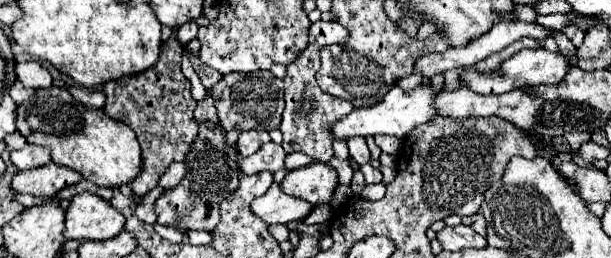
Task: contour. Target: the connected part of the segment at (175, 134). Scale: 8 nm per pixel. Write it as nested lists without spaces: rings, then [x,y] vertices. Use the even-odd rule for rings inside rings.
[[[176,28],[168,42],[162,44],[160,60],[152,70],[144,70],[144,74],[124,76],[116,82],[104,84],[106,104],[104,112],[118,120],[128,124],[142,146],[144,154],[144,174],[132,182],[132,188],[136,194],[146,194],[152,190],[158,182],[158,178],[166,172],[172,160],[182,162],[186,152],[190,150],[190,144],[196,138],[196,126],[194,126],[194,108],[196,100],[190,94],[190,80],[182,74],[180,62],[182,60],[182,44],[176,40]],[[178,138],[182,142],[178,142]]]

